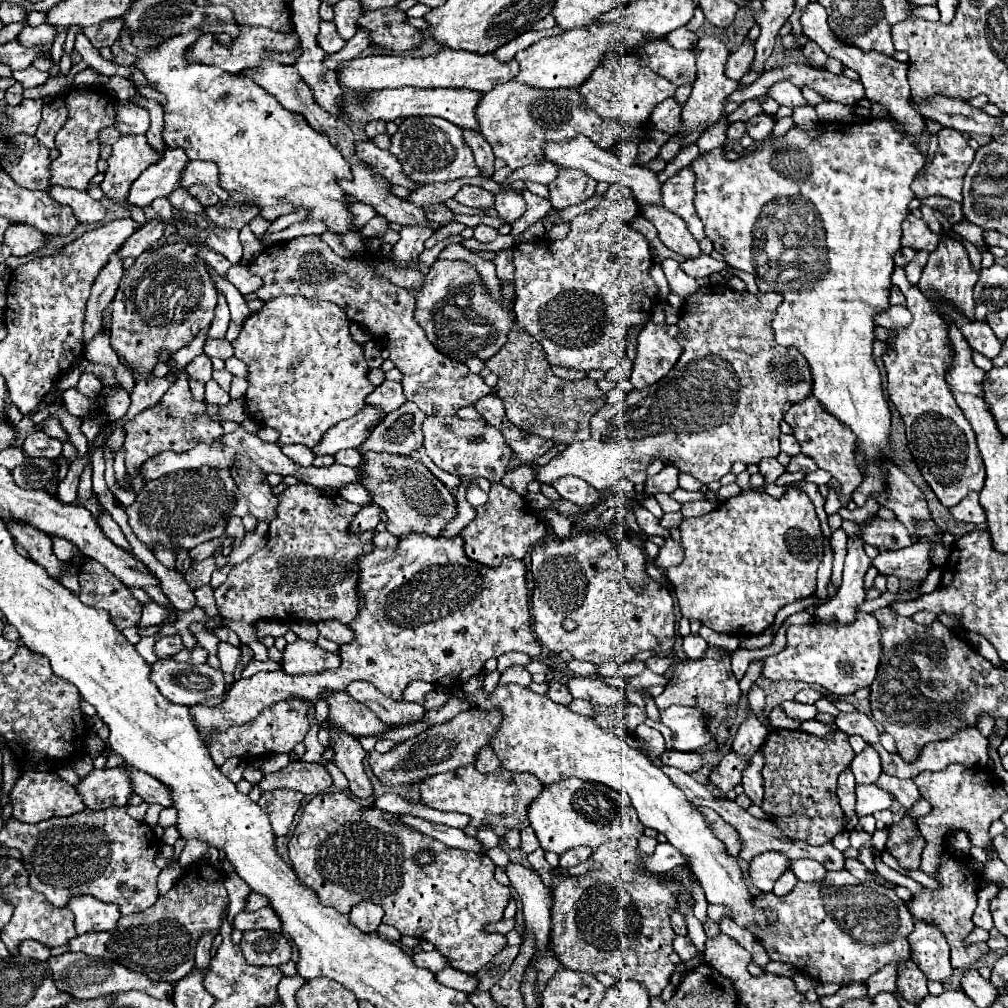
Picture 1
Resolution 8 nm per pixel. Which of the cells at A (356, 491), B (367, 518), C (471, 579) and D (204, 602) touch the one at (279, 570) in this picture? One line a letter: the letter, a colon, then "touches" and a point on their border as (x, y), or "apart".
A: touches (349, 501)
B: touches (353, 520)
C: touches (357, 583)
D: touches (215, 603)

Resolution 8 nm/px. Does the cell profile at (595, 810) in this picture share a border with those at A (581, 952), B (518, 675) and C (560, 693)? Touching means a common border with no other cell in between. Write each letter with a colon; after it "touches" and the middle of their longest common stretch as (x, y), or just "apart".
A: touches (601, 844)
B: apart
C: apart

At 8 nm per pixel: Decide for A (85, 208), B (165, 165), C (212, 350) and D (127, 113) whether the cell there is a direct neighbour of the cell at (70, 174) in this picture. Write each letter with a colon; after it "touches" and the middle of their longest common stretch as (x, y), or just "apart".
A: touches (68, 187)
B: apart
C: apart
D: touches (116, 113)

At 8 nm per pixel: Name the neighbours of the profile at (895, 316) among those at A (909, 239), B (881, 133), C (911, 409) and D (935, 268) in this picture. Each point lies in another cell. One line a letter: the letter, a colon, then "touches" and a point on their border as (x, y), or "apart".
A: apart
B: touches (881, 313)
C: touches (910, 320)
D: apart

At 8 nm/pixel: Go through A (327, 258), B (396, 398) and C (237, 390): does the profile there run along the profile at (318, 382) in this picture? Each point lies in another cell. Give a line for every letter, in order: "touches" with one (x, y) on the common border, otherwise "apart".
A: touches (314, 299)
B: touches (369, 395)
C: touches (246, 389)

